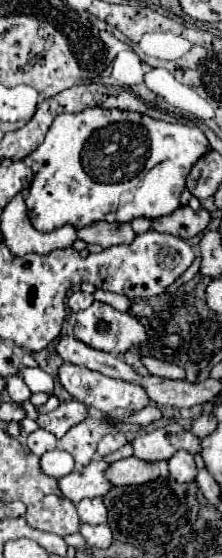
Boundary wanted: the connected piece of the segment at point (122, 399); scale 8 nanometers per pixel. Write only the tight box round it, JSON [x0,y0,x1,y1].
[59,364,149,414]

